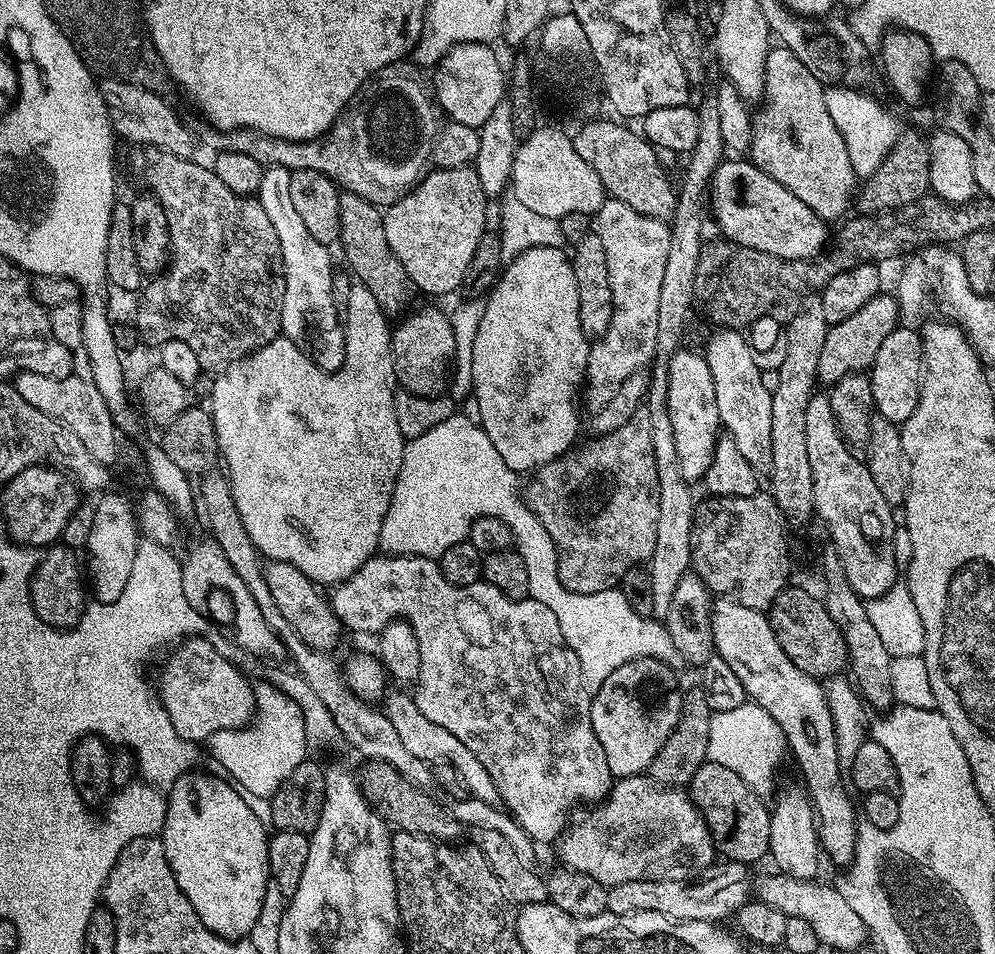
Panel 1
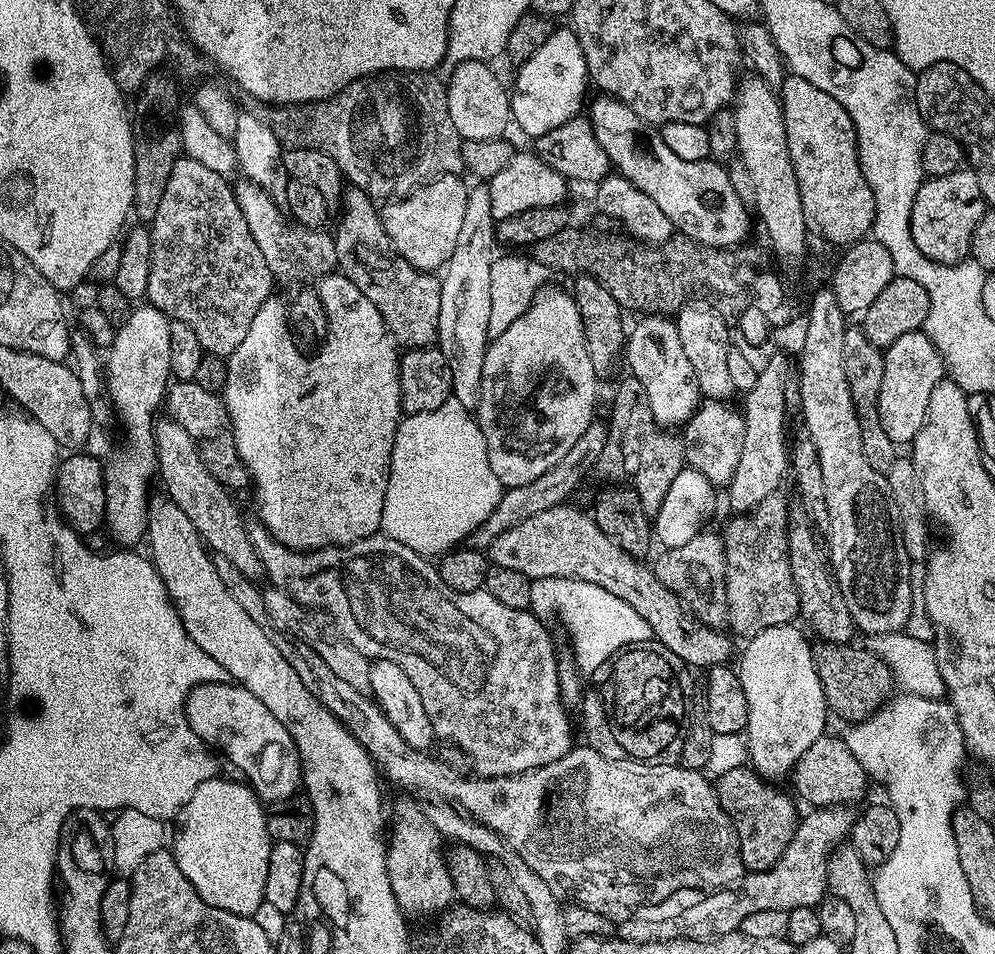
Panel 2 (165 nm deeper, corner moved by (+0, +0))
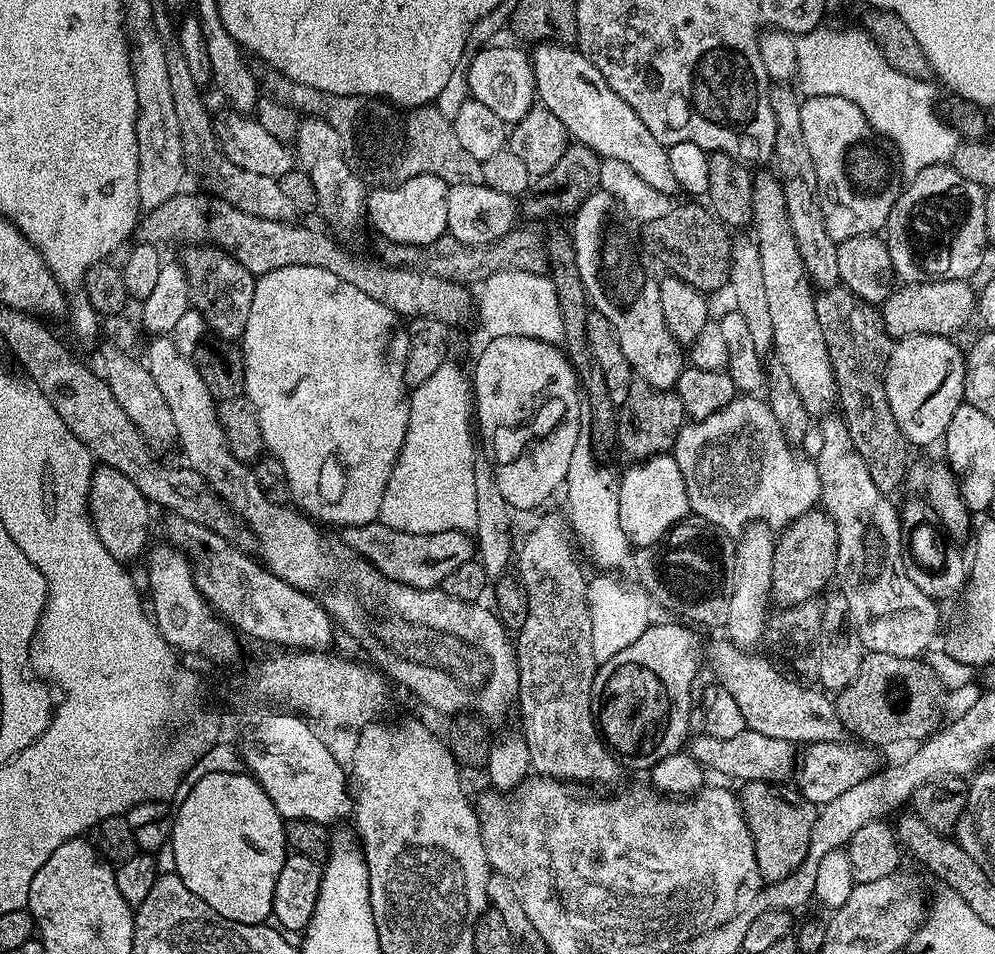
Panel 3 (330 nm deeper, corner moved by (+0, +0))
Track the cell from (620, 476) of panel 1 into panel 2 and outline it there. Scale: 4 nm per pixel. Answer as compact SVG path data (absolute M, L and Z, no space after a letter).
M631 374L625 375L625 380L616 388L612 420L607 421L607 426L606 446L602 446L595 471L601 472L608 479L605 481L613 485L633 488L642 502L642 510L648 517L655 517L671 482L686 467L683 439L675 431L662 428L654 414L650 414L646 390Z

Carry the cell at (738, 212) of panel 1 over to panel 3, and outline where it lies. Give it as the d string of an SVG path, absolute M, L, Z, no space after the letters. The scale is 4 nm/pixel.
M541 42L531 49L532 69L539 103L550 110L566 126L569 137L577 144L584 144L605 160L626 162L638 178L650 182L659 192L677 191L674 174L670 174L670 158L667 147L659 144L642 126L642 118L614 94L610 82L602 78L598 66L594 66L575 47Z

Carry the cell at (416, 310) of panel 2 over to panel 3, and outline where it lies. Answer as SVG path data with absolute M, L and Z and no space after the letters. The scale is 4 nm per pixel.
M304 116L296 131L294 160L299 171L305 172L310 182L314 182L314 194L318 194L316 206L319 215L324 215L329 229L337 228L332 229L337 233L348 232L351 228L358 227L360 220L362 224L366 216L369 189L363 178L348 164L338 131L334 130L334 126L330 126L320 116Z

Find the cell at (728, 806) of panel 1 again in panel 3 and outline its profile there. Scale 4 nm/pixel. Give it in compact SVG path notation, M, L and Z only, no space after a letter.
M750 780L738 792L740 808L748 823L748 829L754 842L754 858L758 858L758 870L761 881L773 884L794 874L798 866L806 858L810 850L810 836L814 834L817 805L800 795L799 791L792 792L788 786L781 786L767 780Z

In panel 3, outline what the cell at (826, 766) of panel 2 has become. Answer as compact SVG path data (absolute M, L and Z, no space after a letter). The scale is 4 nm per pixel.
M747 730L727 739L712 738L705 734L693 735L686 751L698 761L701 768L722 770L725 774L730 774L733 782L750 780L784 782L787 781L784 779L788 775L788 779L793 775L798 764L798 748L795 743L782 741L779 738L766 738L766 734Z

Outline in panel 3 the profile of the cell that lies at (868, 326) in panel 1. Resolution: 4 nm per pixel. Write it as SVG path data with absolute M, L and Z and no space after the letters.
M931 280L921 284L904 284L893 287L891 294L884 299L880 308L880 317L884 319L884 325L889 336L899 338L901 336L947 336L951 337L968 319L973 319L976 312L976 301L978 292L975 287L971 288L968 280Z

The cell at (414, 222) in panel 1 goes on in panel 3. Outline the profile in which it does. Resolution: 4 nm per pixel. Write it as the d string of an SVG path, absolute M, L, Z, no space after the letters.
M418 174L401 184L376 186L369 191L366 201L366 220L372 223L381 233L383 239L394 243L430 244L448 231L446 222L446 202L448 201L449 184L434 174Z

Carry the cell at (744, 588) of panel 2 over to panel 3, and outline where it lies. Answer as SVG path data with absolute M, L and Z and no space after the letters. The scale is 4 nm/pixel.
M819 507L792 521L779 533L773 550L773 582L771 599L780 608L789 608L807 600L815 600L836 574L838 530L827 512Z

